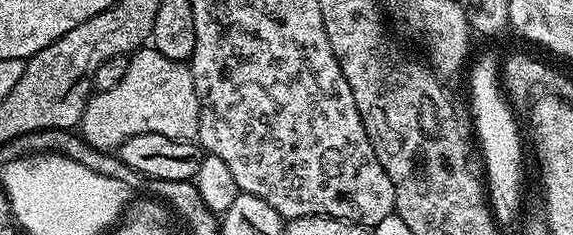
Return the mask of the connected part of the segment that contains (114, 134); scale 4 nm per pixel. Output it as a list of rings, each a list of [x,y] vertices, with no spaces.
[[[140,48],[130,55],[127,75],[117,88],[92,93],[77,127],[95,150],[118,151],[125,140],[145,132],[157,132],[173,140],[190,142],[199,136],[199,101],[190,65],[169,60],[153,48]]]

